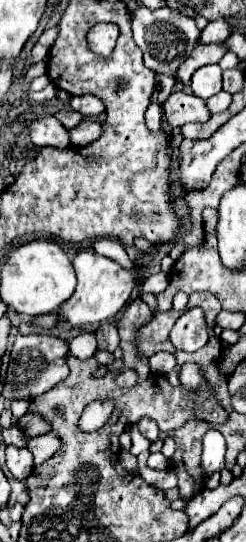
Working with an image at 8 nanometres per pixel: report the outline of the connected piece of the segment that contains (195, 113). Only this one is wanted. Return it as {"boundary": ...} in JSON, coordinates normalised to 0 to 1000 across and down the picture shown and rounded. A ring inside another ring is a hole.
{"boundary":[[[699,170],[667,188],[667,218],[699,236],[732,236],[764,225],[837,225],[854,218],[854,207],[829,192],[829,185],[797,181],[789,173],[748,170]]]}

